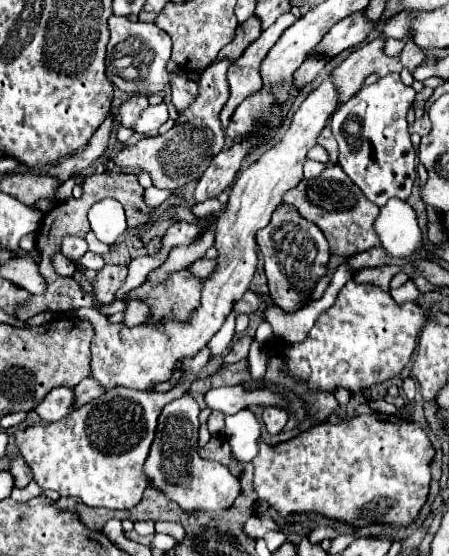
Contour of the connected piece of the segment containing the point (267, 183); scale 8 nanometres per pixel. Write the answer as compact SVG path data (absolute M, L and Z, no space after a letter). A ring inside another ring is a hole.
M329 73L325 81L301 103L283 139L275 143L267 153L263 153L251 167L241 171L229 193L229 203L225 205L225 211L219 213L215 223L213 247L217 249L217 267L203 281L201 305L191 313L187 321L165 319L145 321L141 325L127 327L123 323L111 323L109 317L99 313L95 307L83 307L77 311L79 319L91 321L95 327L95 339L91 347L91 375L105 389L113 389L115 385L149 389L157 381L167 381L179 359L195 355L221 329L233 303L243 297L253 279L257 267L255 233L269 225L271 213L283 201L285 191L289 191L303 179L303 163L307 161L307 153L317 145L317 137L329 125L337 103L339 93L333 83L333 73Z

